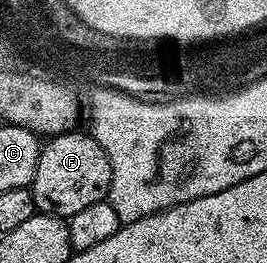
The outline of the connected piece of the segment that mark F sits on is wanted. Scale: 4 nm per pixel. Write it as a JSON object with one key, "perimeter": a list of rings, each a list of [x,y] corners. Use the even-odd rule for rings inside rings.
{"perimeter":[[[78,133],[53,135],[43,145],[32,187],[35,211],[68,220],[91,204],[107,201],[112,184],[112,168],[108,156],[90,133]]]}

